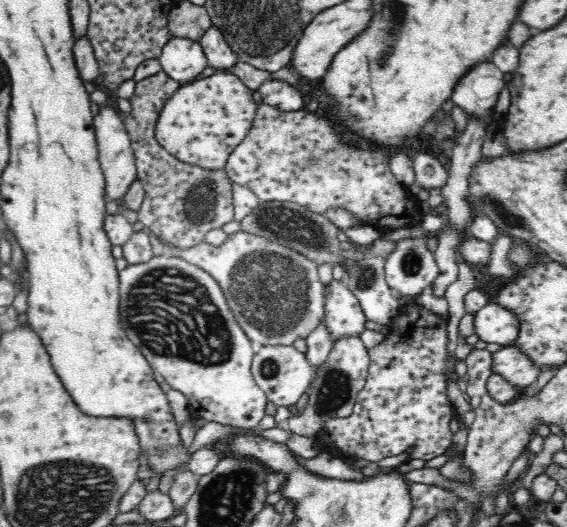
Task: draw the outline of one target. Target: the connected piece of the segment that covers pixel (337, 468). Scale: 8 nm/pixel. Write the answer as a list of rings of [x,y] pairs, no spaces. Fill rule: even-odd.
[[[321,451],[316,458],[305,459],[295,454],[299,464],[307,470],[325,477],[345,480],[362,480],[365,476],[348,466],[343,457],[339,457],[329,451]]]

